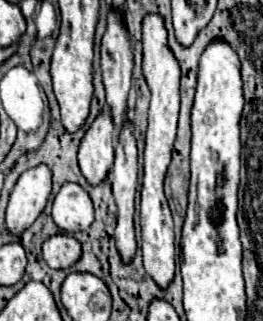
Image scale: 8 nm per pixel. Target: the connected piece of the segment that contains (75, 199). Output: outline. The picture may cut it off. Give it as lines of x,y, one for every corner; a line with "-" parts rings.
66,182
62,186
52,204
52,218
56,226
68,234
90,228
94,220
94,208
92,200
88,198
80,184

